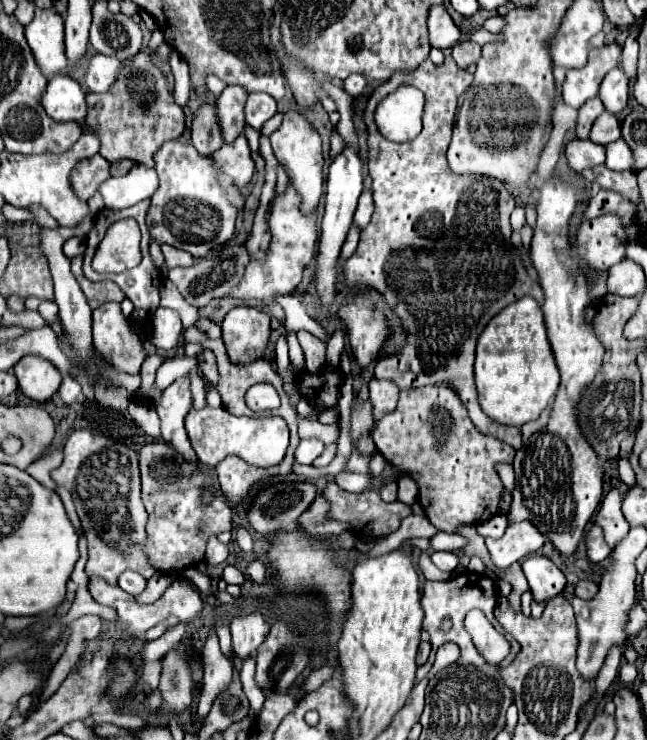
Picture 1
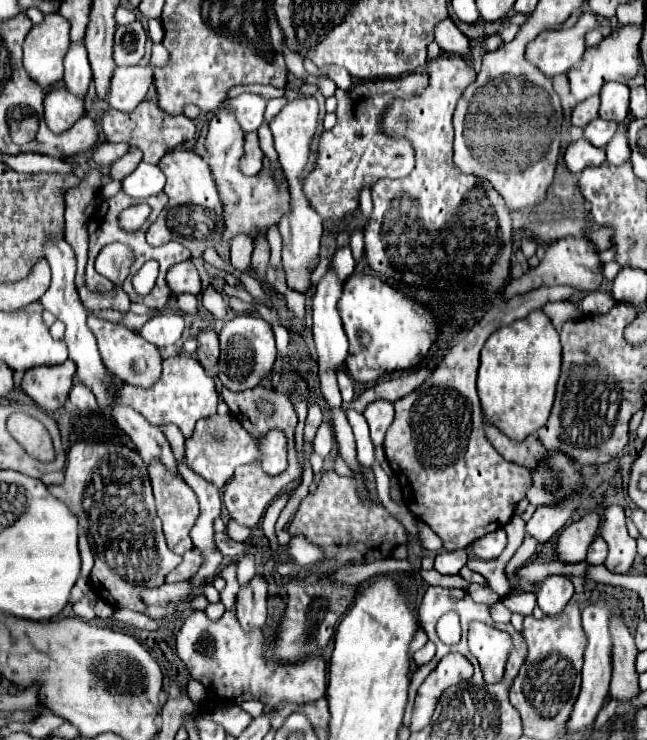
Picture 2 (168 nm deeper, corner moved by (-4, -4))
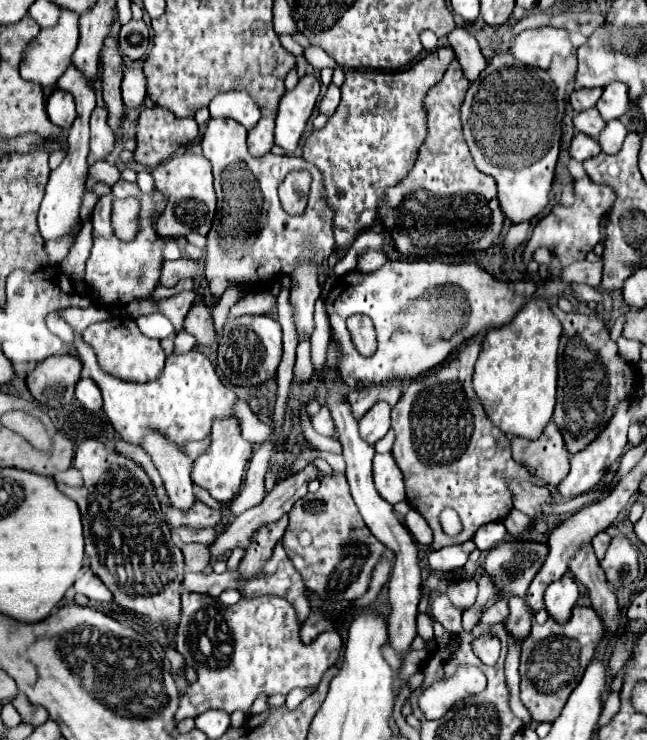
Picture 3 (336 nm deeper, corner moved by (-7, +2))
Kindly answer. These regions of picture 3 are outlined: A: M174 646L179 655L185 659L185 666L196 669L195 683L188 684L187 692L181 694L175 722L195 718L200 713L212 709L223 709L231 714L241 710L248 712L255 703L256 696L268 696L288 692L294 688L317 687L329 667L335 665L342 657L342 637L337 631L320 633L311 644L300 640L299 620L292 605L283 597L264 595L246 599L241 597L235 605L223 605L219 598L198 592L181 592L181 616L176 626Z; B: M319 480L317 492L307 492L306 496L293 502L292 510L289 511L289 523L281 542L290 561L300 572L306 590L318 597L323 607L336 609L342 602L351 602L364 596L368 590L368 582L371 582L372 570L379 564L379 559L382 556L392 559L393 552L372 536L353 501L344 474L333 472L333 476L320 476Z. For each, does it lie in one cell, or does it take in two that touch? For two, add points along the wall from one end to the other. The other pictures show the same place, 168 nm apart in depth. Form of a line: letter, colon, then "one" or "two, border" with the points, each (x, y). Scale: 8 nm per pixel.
A: one
B: one

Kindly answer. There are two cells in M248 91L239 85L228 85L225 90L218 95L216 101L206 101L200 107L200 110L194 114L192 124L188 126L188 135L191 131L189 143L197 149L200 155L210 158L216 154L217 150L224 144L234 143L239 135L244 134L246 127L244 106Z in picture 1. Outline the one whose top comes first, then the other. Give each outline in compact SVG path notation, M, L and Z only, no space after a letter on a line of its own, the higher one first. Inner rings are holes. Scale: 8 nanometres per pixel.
M228 85L216 98L216 117L224 144L234 143L246 127L244 106L248 91L239 85Z
M206 101L200 110L194 114L192 124L188 126L188 135L191 131L189 143L197 149L200 155L210 158L224 145L222 131L218 126L215 103Z

